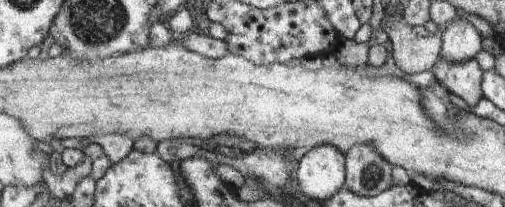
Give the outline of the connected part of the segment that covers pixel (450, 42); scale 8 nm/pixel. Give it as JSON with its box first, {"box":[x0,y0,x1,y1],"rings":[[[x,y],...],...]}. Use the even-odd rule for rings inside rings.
{"box":[441,17,482,64],"rings":[[[458,17],[458,20],[448,25],[441,35],[441,59],[458,64],[466,63],[475,59],[478,52],[482,51],[482,36],[466,18]]]}

